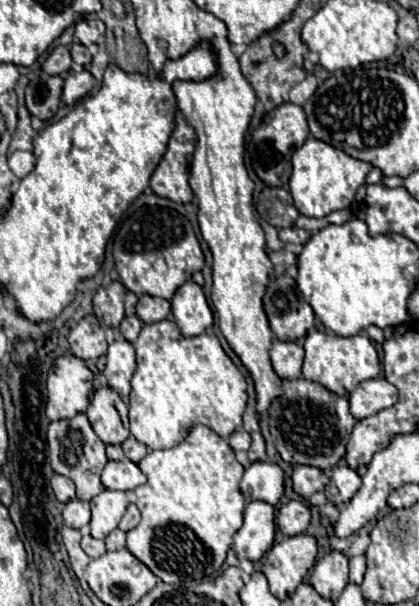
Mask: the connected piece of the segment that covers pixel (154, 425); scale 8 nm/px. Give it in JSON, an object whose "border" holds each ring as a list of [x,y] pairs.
{"border":[[[173,320],[143,326],[137,342],[137,368],[131,378],[129,428],[145,446],[173,448],[185,440],[195,424],[205,424],[223,438],[241,426],[247,404],[247,382],[223,352],[213,332],[185,338]]]}

